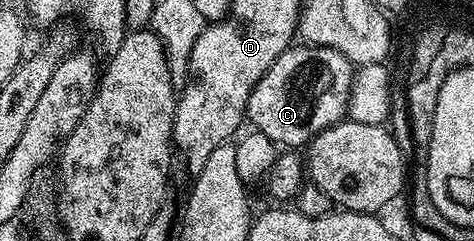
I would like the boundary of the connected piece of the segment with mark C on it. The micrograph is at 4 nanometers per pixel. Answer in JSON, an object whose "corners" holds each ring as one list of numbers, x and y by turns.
{"corners":[[307,43,301,44,299,46,301,49,296,49,297,47,290,47,282,55,278,55,278,59,272,64,266,71,266,75,262,75,262,79,254,87,254,91,250,95,248,100,248,111,246,114,247,120,252,121,251,128,257,133,266,135,275,141,277,146,280,147,304,147,307,146,308,142,312,138,317,137,322,131,326,131,332,125,337,125,339,121,345,120,348,111,348,90,352,88,352,79,354,76,354,66,351,61,349,61,346,55,342,55,338,51,334,51,328,47,322,47,321,45,309,45]]}

